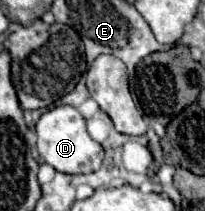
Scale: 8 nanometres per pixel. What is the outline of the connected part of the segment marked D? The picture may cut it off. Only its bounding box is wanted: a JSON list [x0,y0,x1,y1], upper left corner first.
[36,105,104,173]

